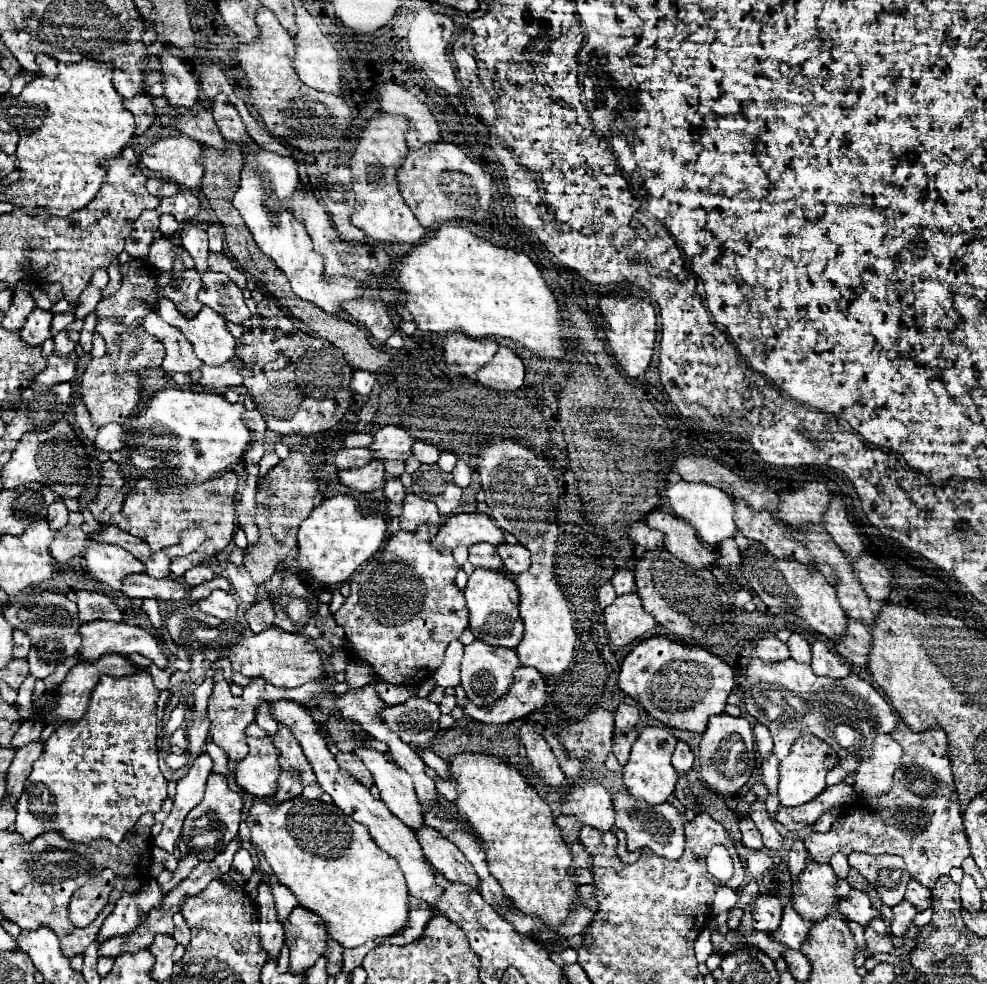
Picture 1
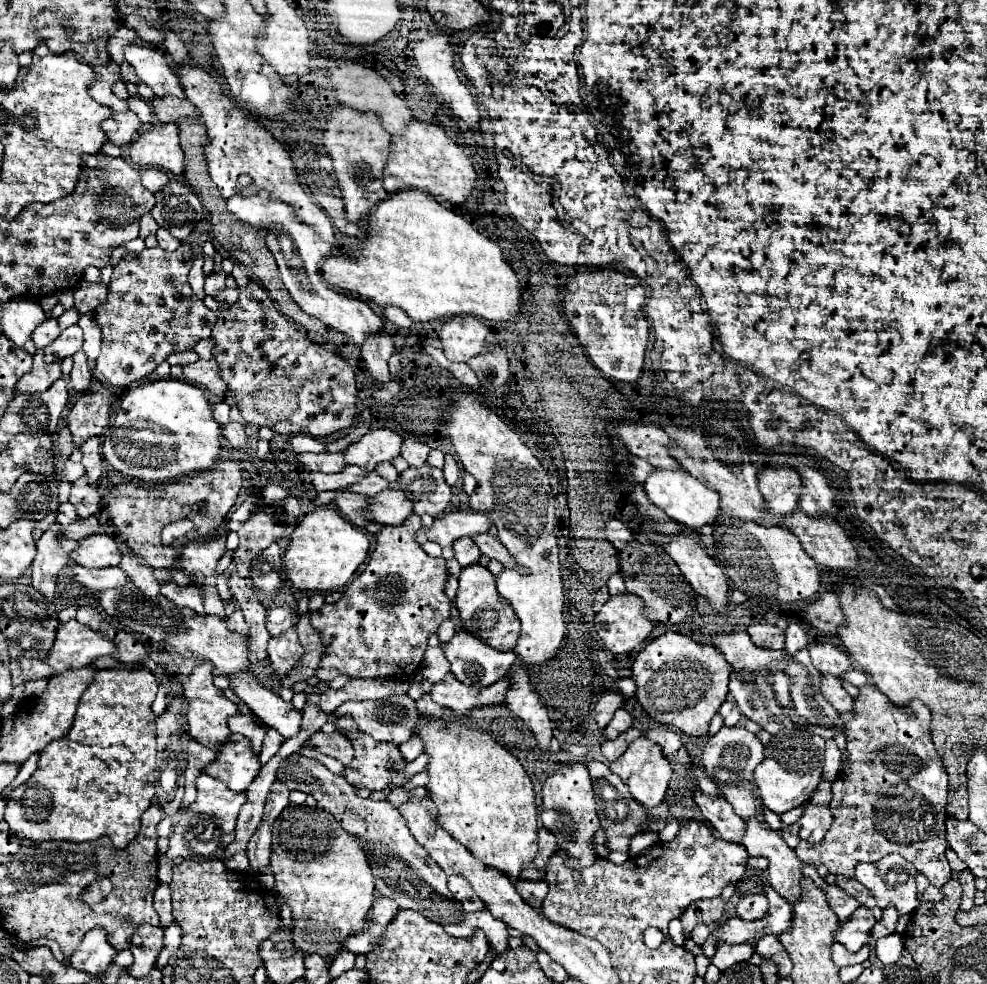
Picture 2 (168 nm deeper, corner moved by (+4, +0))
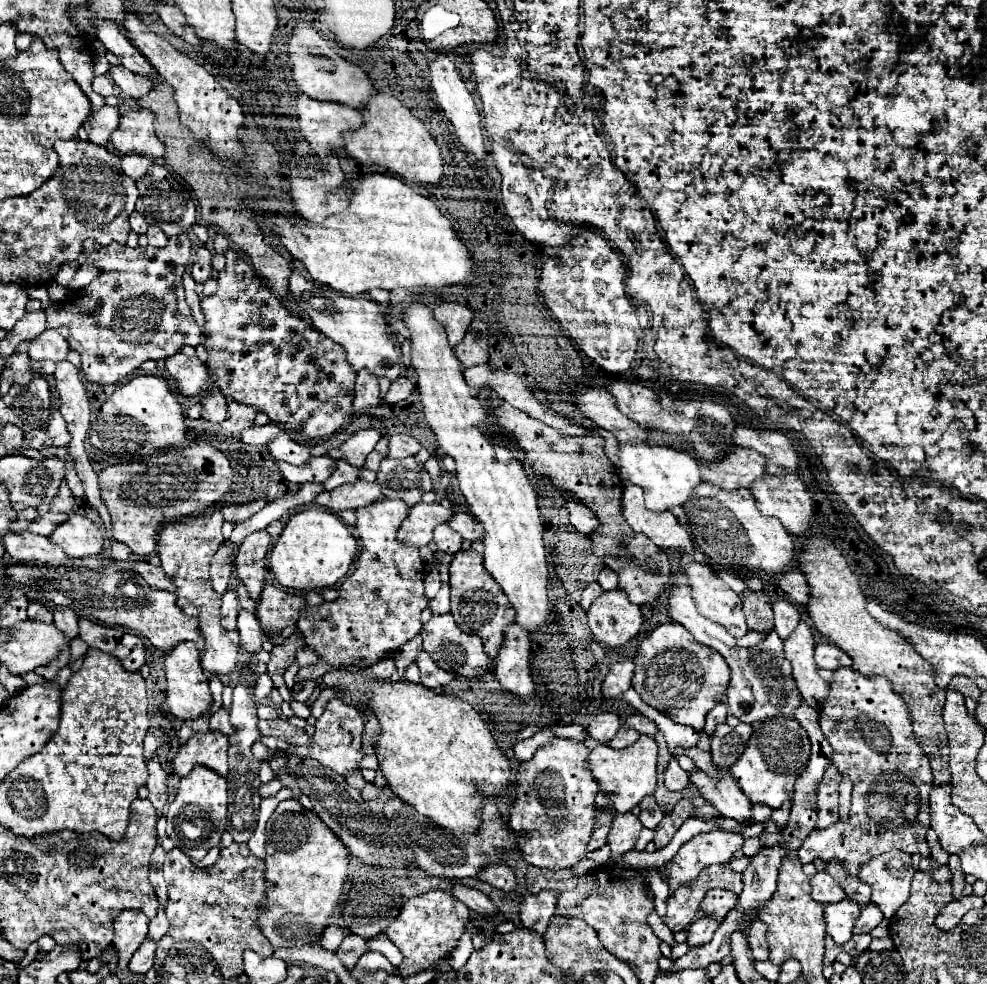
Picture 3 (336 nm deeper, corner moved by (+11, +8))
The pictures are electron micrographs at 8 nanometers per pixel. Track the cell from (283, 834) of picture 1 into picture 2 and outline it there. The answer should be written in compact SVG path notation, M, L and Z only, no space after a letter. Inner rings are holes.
M287 805L281 815L275 819L273 823L273 845L271 845L271 869L275 875L275 889L279 891L279 895L285 899L285 903L291 907L293 911L293 929L295 929L295 947L305 951L305 953L319 953L323 957L335 957L335 953L341 949L343 941L353 933L353 931L363 931L371 925L371 909L373 909L373 893L375 893L375 877L371 875L371 865L369 865L369 857L365 853L365 849L361 847L359 839L347 831L343 831L343 827L333 819L331 813L323 811L323 809L311 809L307 805Z

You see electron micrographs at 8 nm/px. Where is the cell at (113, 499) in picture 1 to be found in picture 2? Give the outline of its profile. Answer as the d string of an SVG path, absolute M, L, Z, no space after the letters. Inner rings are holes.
M87 475L79 477L75 483L73 483L73 489L71 489L71 497L69 501L77 507L77 513L81 519L87 519L91 515L95 515L99 509L101 509L101 491L97 485L91 485L87 481Z

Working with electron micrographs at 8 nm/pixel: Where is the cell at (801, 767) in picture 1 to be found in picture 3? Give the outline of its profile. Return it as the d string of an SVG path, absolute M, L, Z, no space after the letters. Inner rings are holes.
M776 715L762 721L754 729L744 753L738 757L738 761L730 765L730 773L740 783L742 791L752 803L762 803L772 809L778 809L786 799L792 797L794 783L806 769L808 761L810 739L802 725L790 715Z

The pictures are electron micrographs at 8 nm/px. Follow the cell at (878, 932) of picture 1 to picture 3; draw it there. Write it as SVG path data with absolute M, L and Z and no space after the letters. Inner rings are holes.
M842 899L838 903L830 903L824 907L826 933L834 939L834 943L842 945L842 943L850 941L854 921L858 919L860 911L862 909L852 899Z

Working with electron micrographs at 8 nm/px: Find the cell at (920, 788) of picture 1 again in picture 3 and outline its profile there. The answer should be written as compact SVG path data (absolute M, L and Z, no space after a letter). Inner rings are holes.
M850 667L836 669L828 685L830 693L820 709L820 727L832 745L830 761L854 783L852 807L848 821L838 821L824 831L814 829L808 835L798 849L800 861L838 859L850 875L858 875L868 859L884 851L898 849L928 857L926 829L930 827L928 795L932 789L932 769L912 735L904 699L892 691L886 677L864 677Z

